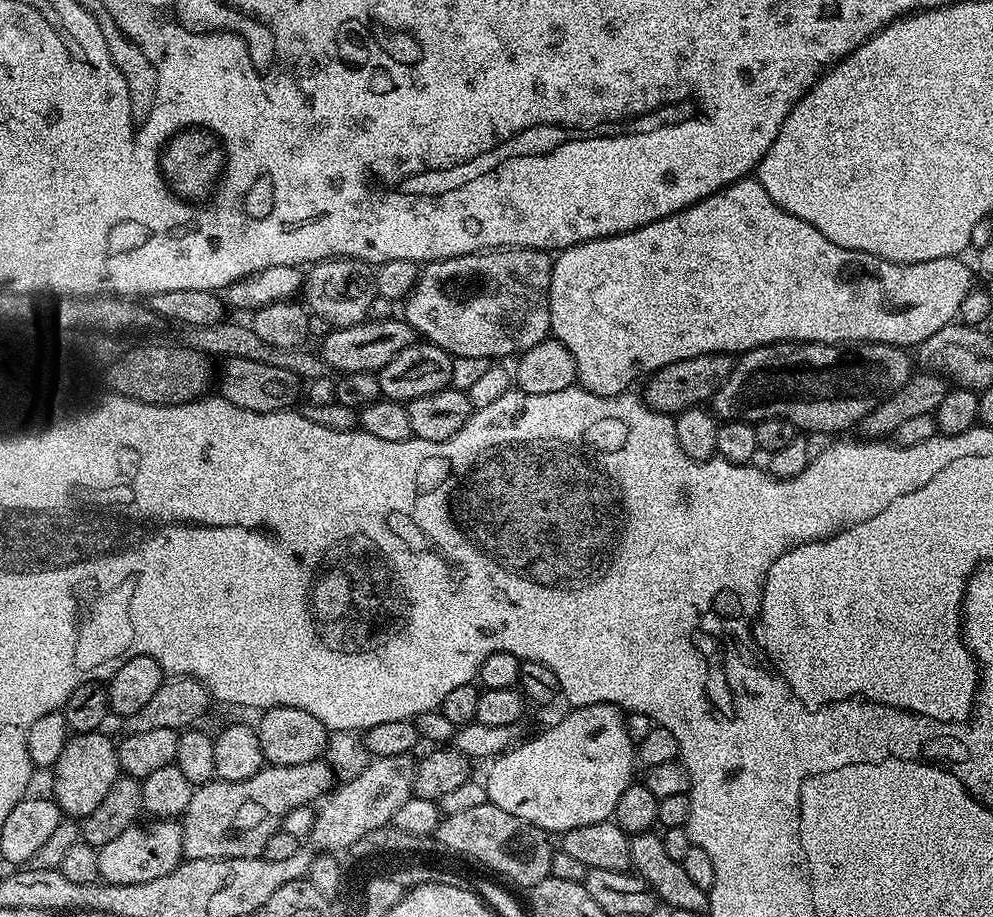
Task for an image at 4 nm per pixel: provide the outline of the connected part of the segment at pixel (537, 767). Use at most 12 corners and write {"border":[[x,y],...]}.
{"border":[[615,704],[487,765],[487,803],[549,834],[612,820],[637,763]]}

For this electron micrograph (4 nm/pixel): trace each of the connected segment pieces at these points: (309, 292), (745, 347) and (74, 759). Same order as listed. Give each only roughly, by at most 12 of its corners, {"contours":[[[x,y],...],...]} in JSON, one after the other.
{"contours":[[[362,260],[307,269],[302,300],[332,328],[362,324],[376,297]],[[759,179],[563,249],[551,335],[625,395],[767,344],[908,350],[963,259],[896,264]],[[69,735],[50,770],[65,817],[92,813],[121,775],[116,744]]]}

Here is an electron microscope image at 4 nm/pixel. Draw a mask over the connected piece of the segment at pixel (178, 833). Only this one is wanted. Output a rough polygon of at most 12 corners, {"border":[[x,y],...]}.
{"border":[[176,820],[137,822],[98,850],[100,880],[137,884],[182,863]]}

